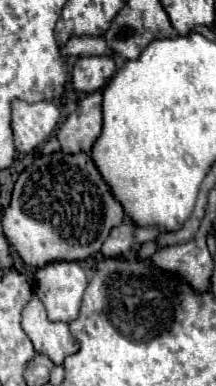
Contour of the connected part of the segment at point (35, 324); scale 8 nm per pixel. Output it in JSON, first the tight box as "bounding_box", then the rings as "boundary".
{"bounding_box":[22,295,80,365],"boundary":[[[36,295],[22,311],[22,329],[32,339],[36,353],[44,353],[54,365],[62,365],[68,355],[80,349],[68,329],[68,323],[48,321],[46,309]]]}

